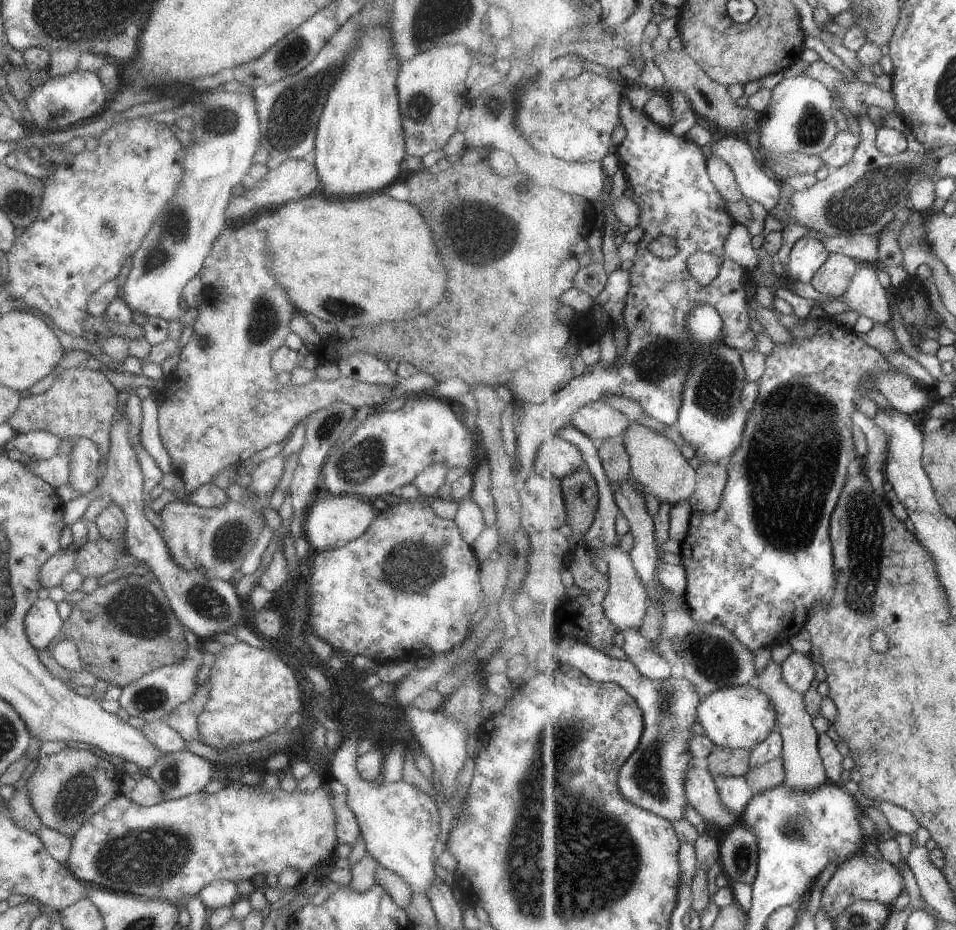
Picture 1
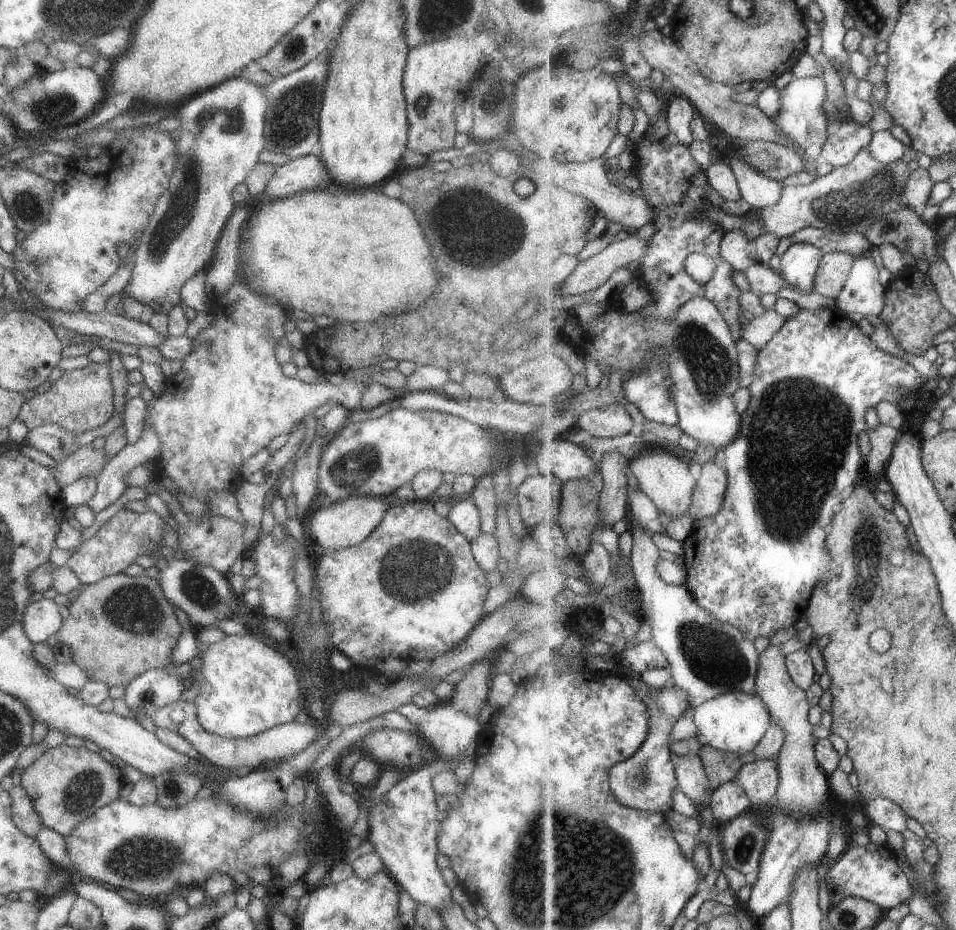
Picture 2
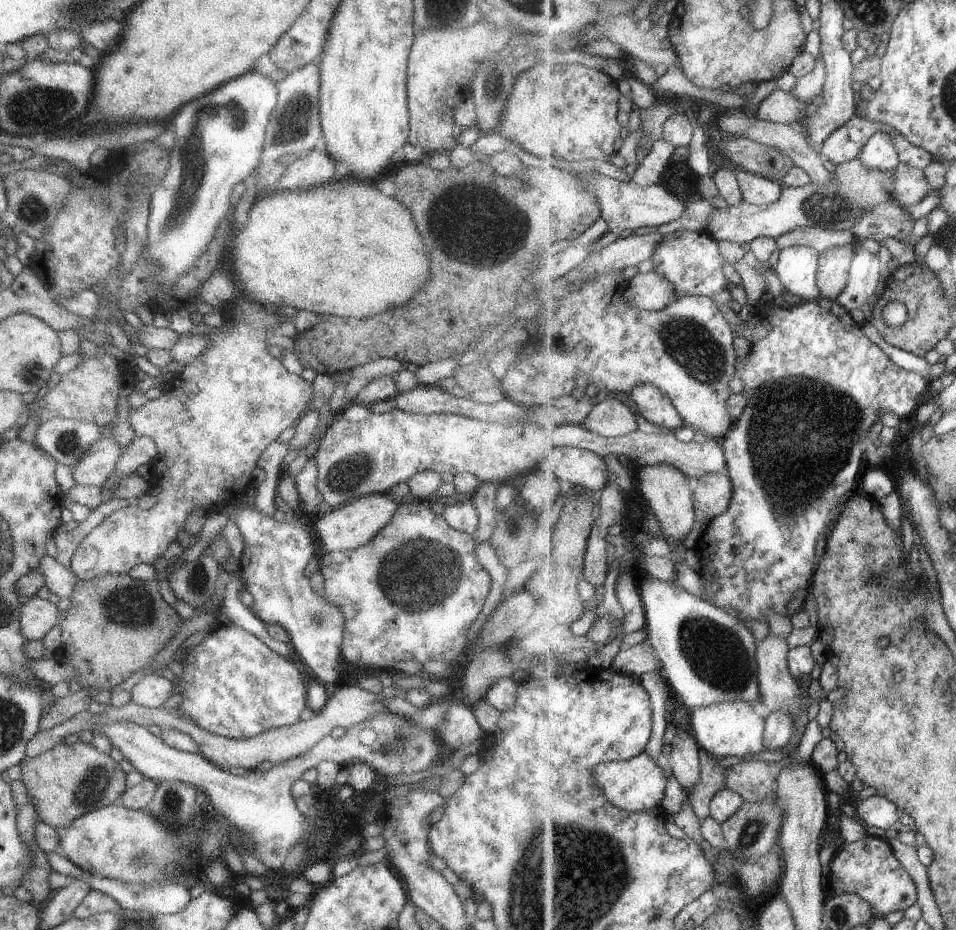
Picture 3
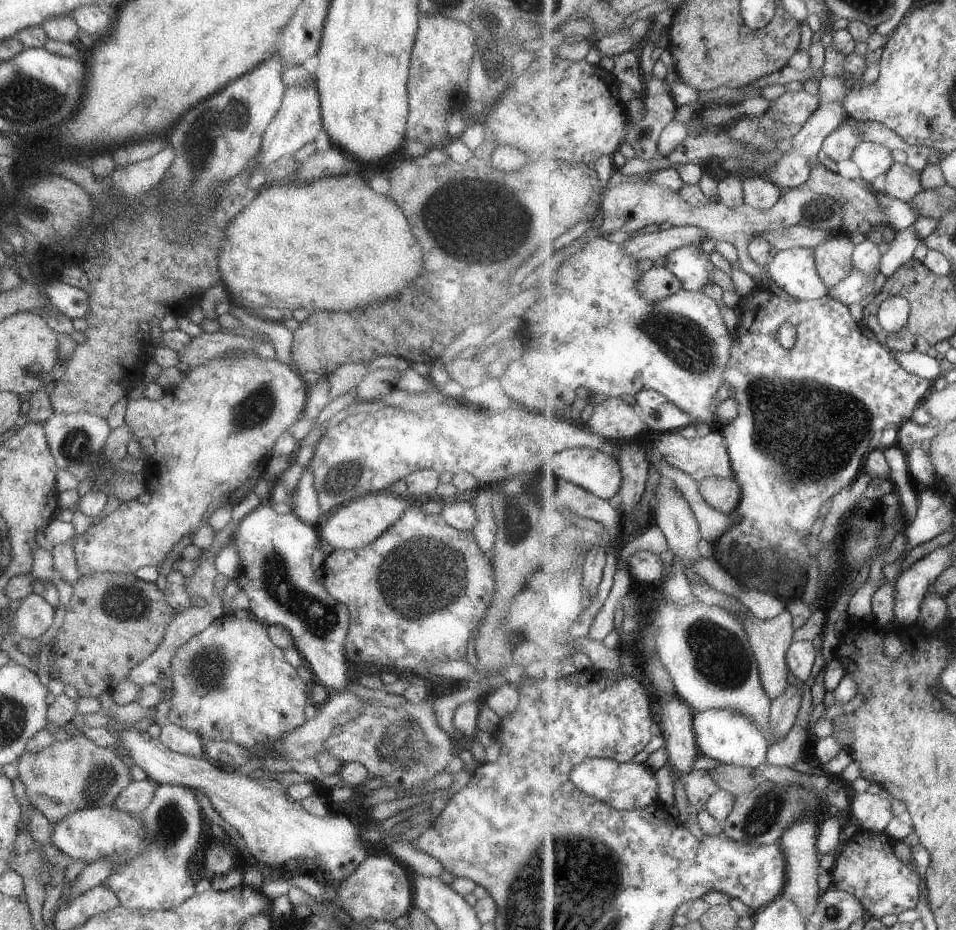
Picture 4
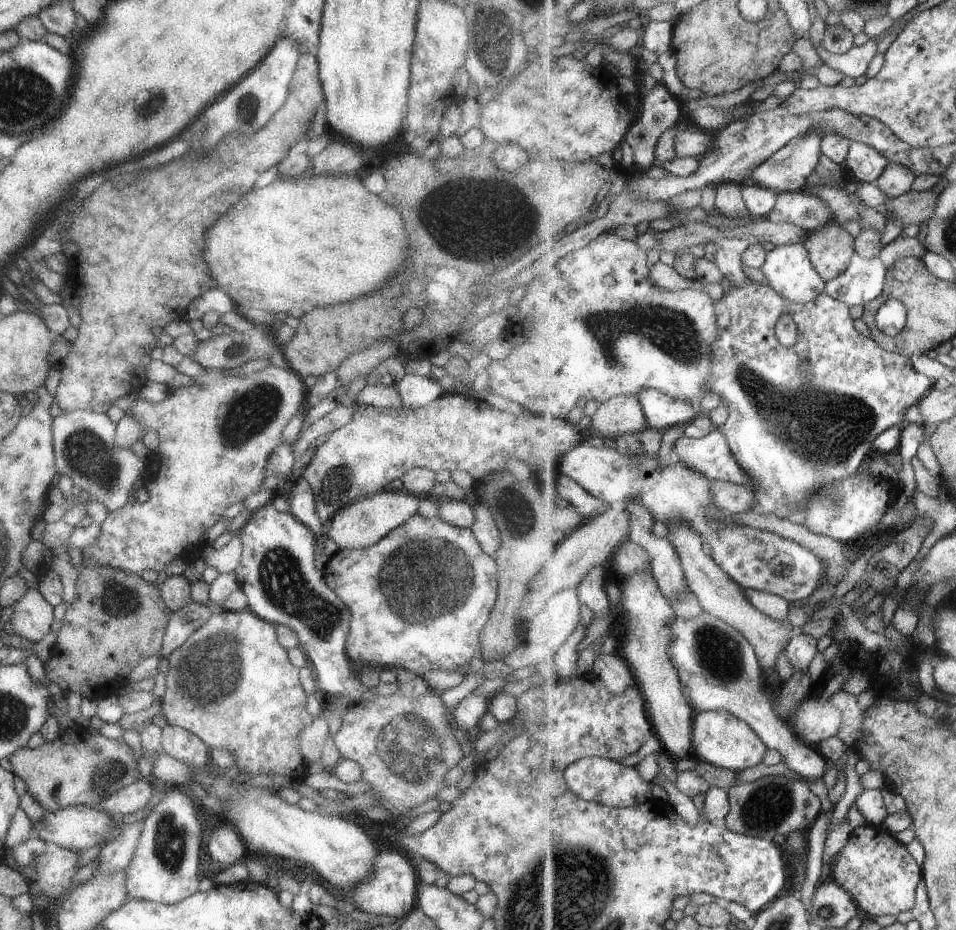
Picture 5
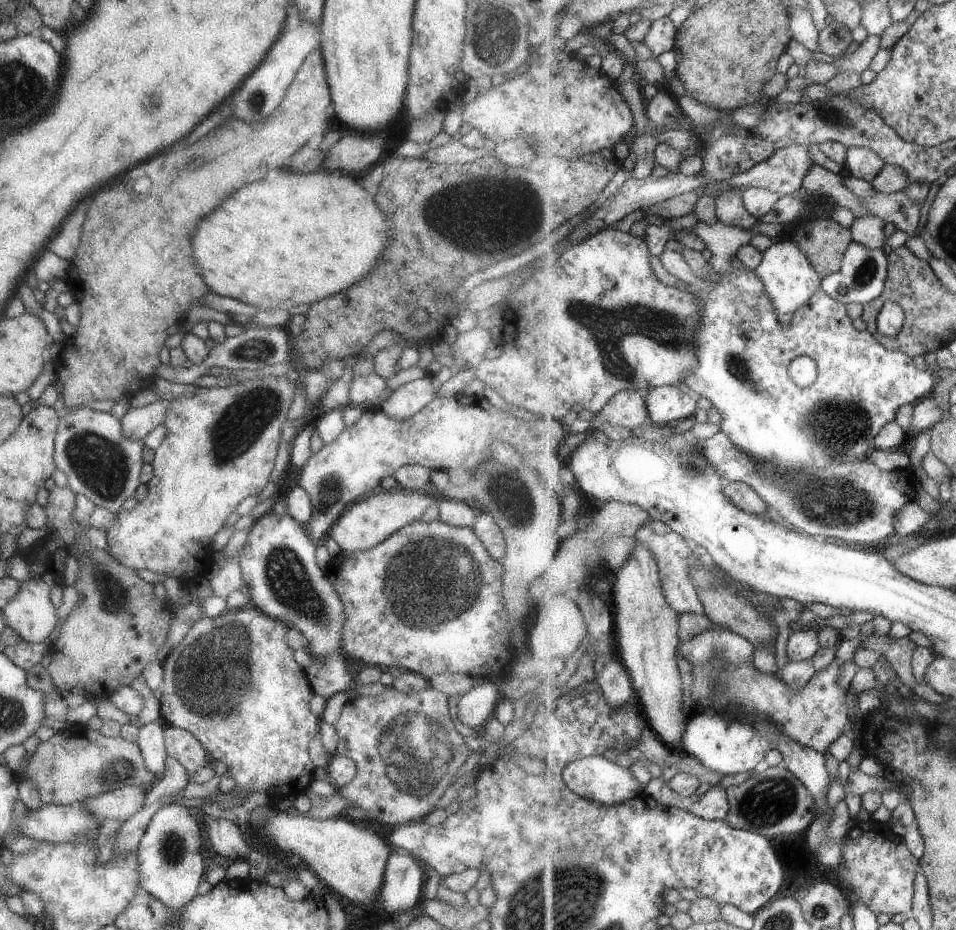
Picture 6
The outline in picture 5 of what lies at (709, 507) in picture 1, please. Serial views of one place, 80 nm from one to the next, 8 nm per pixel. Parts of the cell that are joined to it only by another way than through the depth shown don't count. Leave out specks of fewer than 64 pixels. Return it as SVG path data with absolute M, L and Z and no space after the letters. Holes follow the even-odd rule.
M714 480L710 489L715 504L721 509L729 513L753 512L756 501L751 486Z

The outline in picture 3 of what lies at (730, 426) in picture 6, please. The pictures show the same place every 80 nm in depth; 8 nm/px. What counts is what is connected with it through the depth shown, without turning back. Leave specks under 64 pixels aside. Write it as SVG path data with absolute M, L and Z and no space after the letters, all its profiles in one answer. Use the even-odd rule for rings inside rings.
M821 296L816 301L803 302L801 306L791 306L788 311L785 310L783 312L783 310L779 310L779 308L772 308L773 306L777 305L775 304L776 301L777 299L773 299L771 300L769 307L766 307L763 310L757 310L766 311L766 317L769 318L769 334L764 339L761 339L760 341L752 344L745 362L741 362L741 360L738 359L736 364L736 376L742 380L745 386L742 392L747 397L748 403L745 407L745 410L743 411L743 414L741 415L741 418L739 420L736 420L732 431L729 432L729 434L723 440L721 440L726 454L727 473L732 480L734 488L729 508L723 514L720 514L717 518L712 519L710 523L707 524L706 530L699 536L696 547L693 549L697 552L698 556L700 556L706 562L706 567L704 568L704 570L706 571L706 575L701 576L701 579L705 586L706 592L709 595L712 595L709 602L713 603L715 606L718 606L721 610L728 612L731 616L734 616L742 625L747 626L749 622L753 622L753 620L757 620L757 622L767 623L767 614L769 614L769 610L774 610L775 612L781 614L784 618L789 619L791 616L793 616L793 614L797 614L797 612L805 608L805 602L807 602L807 598L809 598L809 590L813 583L812 578L816 574L815 562L817 562L817 556L822 556L821 552L825 551L825 548L821 548L821 546L826 546L826 537L828 536L829 529L832 527L831 524L833 523L833 521L835 521L835 518L839 514L839 512L841 512L844 500L848 496L852 495L853 492L860 489L861 472L863 472L863 466L865 465L865 448L863 439L865 437L867 438L867 434L869 434L871 426L873 426L873 424L875 424L877 420L879 421L879 412L881 412L883 408L892 411L894 414L898 415L901 420L903 420L903 416L907 416L907 414L911 414L913 410L916 410L917 406L919 406L920 404L919 396L921 396L923 392L929 391L930 383L930 380L927 380L927 378L925 380L925 377L922 374L917 374L916 372L905 370L904 368L901 368L901 366L899 366L896 362L893 362L893 360L889 358L889 355L865 334L865 331L861 328L860 323L855 322L855 320L851 318L851 314L849 314L849 311L844 306L841 306L841 303L837 301L832 301L831 299L826 299L825 297Z

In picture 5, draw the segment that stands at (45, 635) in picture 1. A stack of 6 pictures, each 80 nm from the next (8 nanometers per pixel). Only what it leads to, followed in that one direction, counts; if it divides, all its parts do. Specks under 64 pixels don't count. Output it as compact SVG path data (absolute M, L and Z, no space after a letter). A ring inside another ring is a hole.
M28 588L25 594L13 603L13 613L8 621L17 636L34 643L41 640L45 634L50 632L49 626L54 619L52 612L53 607L41 597L39 591Z

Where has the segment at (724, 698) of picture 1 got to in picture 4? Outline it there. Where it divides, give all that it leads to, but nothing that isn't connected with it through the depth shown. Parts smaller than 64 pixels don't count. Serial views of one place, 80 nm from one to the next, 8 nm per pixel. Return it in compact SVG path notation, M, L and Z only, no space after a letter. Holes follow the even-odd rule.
M711 709L695 712L694 731L701 755L707 755L726 765L757 768L767 762L769 738L747 715L736 713L733 709Z

